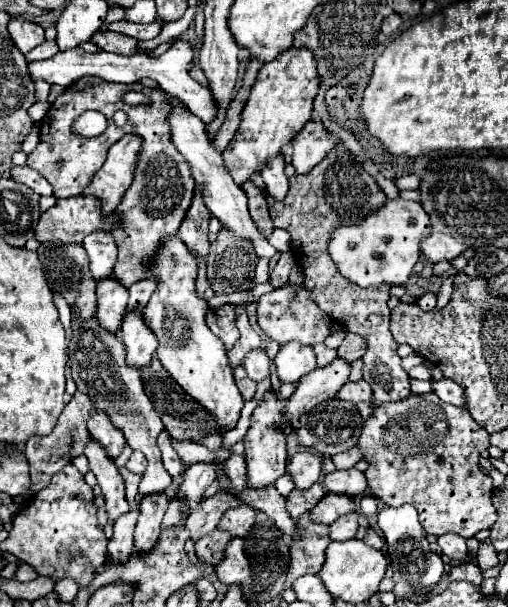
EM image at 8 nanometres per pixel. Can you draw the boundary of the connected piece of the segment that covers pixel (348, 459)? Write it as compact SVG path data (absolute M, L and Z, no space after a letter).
M354 446L352 450L348 450L348 452L342 452L342 454L332 456L332 462L334 462L336 470L348 470L348 468L352 468L358 460L362 460L362 452L360 452L356 446Z

